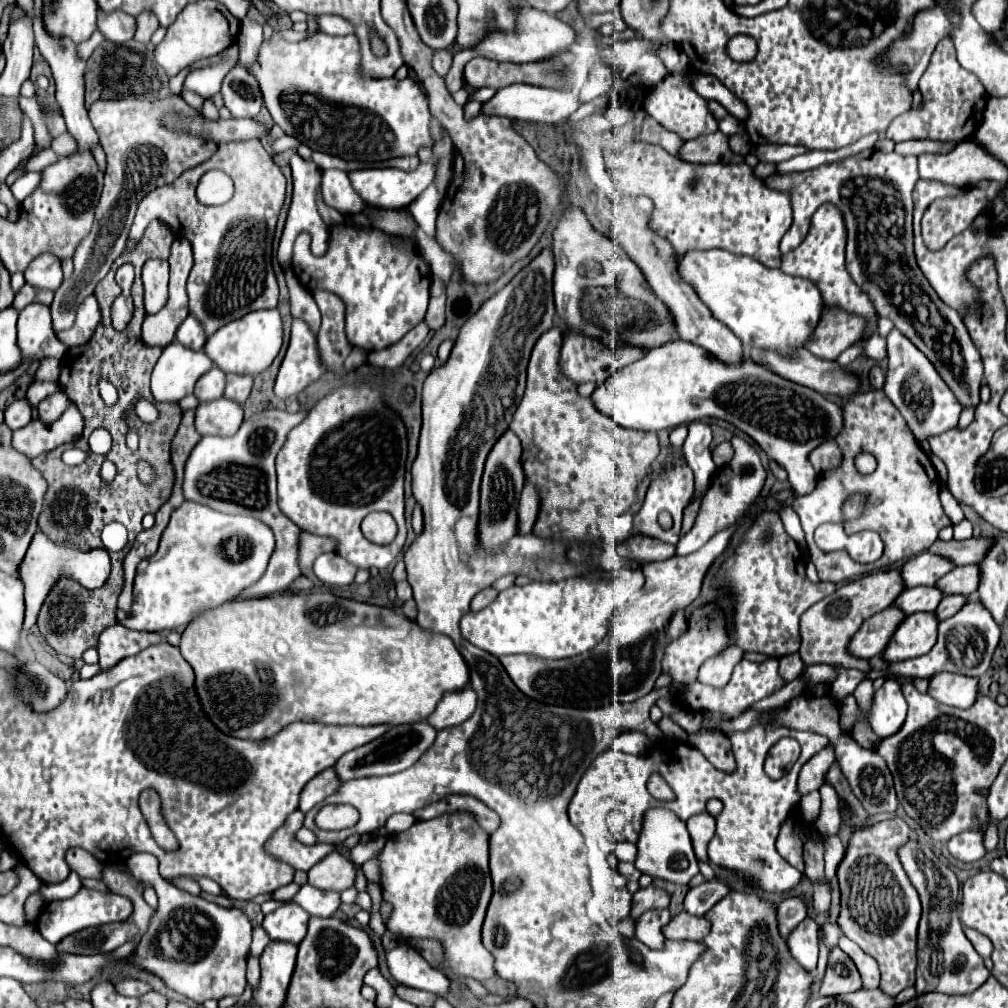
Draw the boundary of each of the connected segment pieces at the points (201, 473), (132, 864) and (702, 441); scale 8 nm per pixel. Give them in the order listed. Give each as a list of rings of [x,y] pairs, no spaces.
[[[264,409],[252,415],[248,421],[242,423],[236,435],[232,437],[202,437],[200,443],[192,449],[184,469],[184,497],[194,503],[208,505],[222,513],[246,513],[262,523],[266,523],[276,537],[276,549],[270,557],[268,569],[264,577],[244,591],[240,599],[250,597],[266,597],[272,593],[284,593],[292,581],[302,575],[302,567],[298,561],[298,541],[300,541],[300,527],[296,527],[276,503],[276,469],[274,459],[282,449],[286,435],[304,419],[304,413],[288,413],[282,409]]]
[[[150,853],[130,855],[128,869],[136,879],[148,881],[158,895],[152,923],[128,957],[130,963],[160,977],[166,987],[194,1003],[204,1003],[206,999],[218,1001],[228,995],[240,997],[246,989],[246,959],[252,939],[250,919],[240,909],[224,909],[174,887],[160,877],[156,857]]]
[[[694,421],[688,425],[688,439],[682,449],[688,459],[690,469],[694,471],[694,477],[696,477],[696,491],[694,491],[690,503],[694,499],[706,495],[706,491],[710,487],[710,479],[716,473],[716,465],[710,455],[710,443],[712,443],[712,431],[710,431],[708,423]]]

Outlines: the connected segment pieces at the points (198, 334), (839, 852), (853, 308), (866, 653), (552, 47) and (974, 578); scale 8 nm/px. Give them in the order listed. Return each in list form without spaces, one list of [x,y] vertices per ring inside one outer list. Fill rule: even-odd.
[[[188,315],[186,321],[176,331],[176,341],[184,343],[184,347],[192,347],[194,351],[200,351],[206,343],[206,335],[204,335],[200,321],[194,319],[192,315]]]
[[[836,835],[836,839],[828,839],[824,843],[824,847],[826,847],[826,853],[824,853],[826,869],[824,869],[824,873],[826,873],[826,879],[832,883],[832,879],[836,879],[836,869],[844,857],[844,845],[842,845],[840,837]]]
[[[824,203],[818,207],[818,211],[812,217],[810,223],[810,231],[804,237],[804,241],[792,249],[790,253],[784,253],[780,257],[780,271],[784,271],[786,275],[794,275],[794,277],[806,277],[812,283],[816,283],[816,287],[822,293],[824,299],[824,307],[838,307],[846,313],[854,313],[866,319],[868,327],[862,339],[868,339],[870,335],[874,335],[874,331],[878,329],[878,313],[872,305],[872,301],[868,299],[868,295],[856,287],[856,283],[852,283],[852,277],[846,271],[845,262],[846,247],[846,227],[844,227],[844,215],[840,215],[840,209],[832,203]]]
[[[894,605],[886,607],[878,615],[872,615],[862,623],[860,631],[856,631],[852,643],[848,645],[848,653],[852,653],[852,657],[858,657],[858,659],[860,657],[872,659],[880,655],[904,617],[906,615],[898,611]]]
[[[520,5],[518,19],[516,19],[516,31],[512,31],[512,35],[508,35],[508,31],[488,31],[488,39],[484,39],[484,43],[470,47],[470,49],[462,49],[454,55],[454,63],[450,73],[444,77],[444,81],[448,83],[448,91],[454,93],[464,85],[464,65],[474,59],[474,57],[488,57],[494,61],[514,61],[514,63],[528,63],[528,61],[540,61],[540,59],[548,59],[554,57],[556,53],[562,53],[566,49],[570,49],[570,45],[574,43],[574,29],[570,25],[566,25],[564,21],[556,19],[550,13],[538,11],[534,7],[526,7]]]
[[[964,565],[964,567],[954,567],[948,575],[936,581],[934,587],[938,587],[944,595],[970,595],[978,589],[978,581],[980,581],[978,567]]]

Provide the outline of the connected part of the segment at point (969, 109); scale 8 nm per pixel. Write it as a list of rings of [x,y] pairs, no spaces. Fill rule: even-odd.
[[[942,39],[930,59],[930,65],[926,73],[920,79],[918,91],[922,93],[922,103],[918,109],[910,109],[904,115],[898,115],[884,135],[892,141],[906,141],[906,139],[932,139],[942,143],[960,143],[964,139],[970,139],[968,135],[968,121],[972,121],[976,127],[982,121],[982,111],[986,107],[986,89],[980,83],[980,79],[966,71],[958,59],[952,39]]]

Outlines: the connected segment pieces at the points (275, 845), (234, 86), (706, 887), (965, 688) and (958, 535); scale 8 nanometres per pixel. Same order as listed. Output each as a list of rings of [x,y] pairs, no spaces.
[[[294,811],[292,815],[288,815],[288,819],[284,821],[284,827],[280,827],[276,831],[276,835],[272,835],[272,839],[268,839],[264,843],[264,851],[268,855],[272,855],[274,859],[280,859],[282,863],[288,863],[294,869],[302,869],[308,871],[312,865],[316,865],[318,861],[322,861],[326,855],[330,855],[334,851],[334,845],[302,845],[294,839],[296,831],[298,831],[298,821],[302,821],[302,811]]]
[[[236,65],[224,77],[222,97],[232,117],[256,117],[264,105],[264,99],[254,75],[248,73],[242,65]]]
[[[712,877],[710,881],[704,881],[698,887],[692,887],[684,899],[684,909],[692,915],[706,915],[710,907],[714,907],[722,897],[730,893],[730,885],[724,879]]]
[[[940,673],[930,679],[928,695],[932,695],[938,703],[954,705],[954,707],[970,707],[978,693],[978,679],[966,675]]]
[[[968,519],[954,525],[954,539],[970,539],[972,537],[972,523]]]

